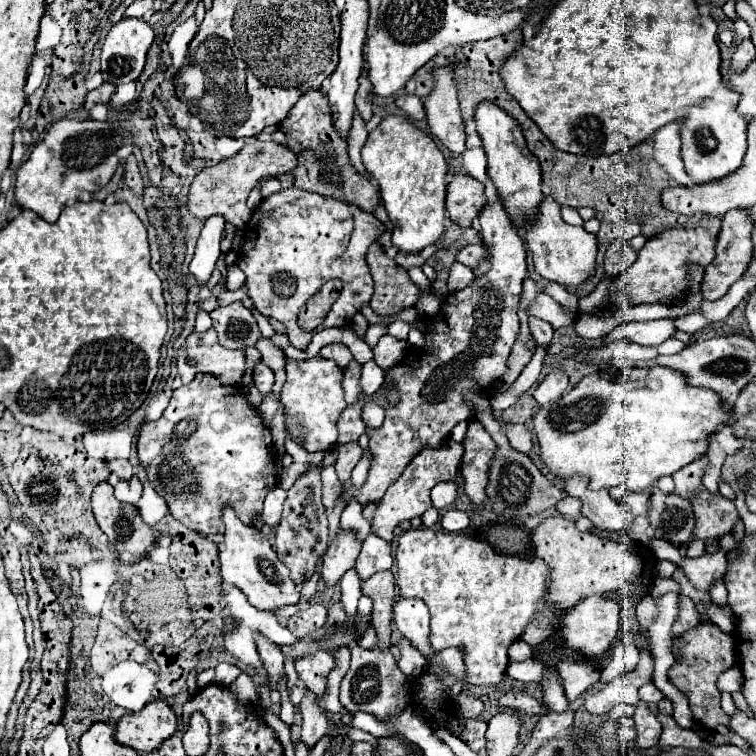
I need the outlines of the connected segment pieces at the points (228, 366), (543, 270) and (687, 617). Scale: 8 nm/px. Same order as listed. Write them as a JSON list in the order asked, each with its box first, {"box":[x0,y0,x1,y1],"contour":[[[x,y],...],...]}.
[{"box":[187,328,245,386],"contour":[[[215,328],[197,334],[193,332],[187,338],[187,358],[197,360],[197,370],[205,374],[213,374],[221,378],[227,386],[233,386],[235,382],[241,384],[241,374],[245,370],[245,354],[241,350],[227,350],[221,344],[217,344],[217,332]]]},{"box":[525,196,597,290],"contour":[[[545,196],[545,200],[539,206],[535,222],[531,222],[525,228],[525,242],[531,248],[535,272],[551,282],[577,290],[583,282],[587,282],[595,274],[597,236],[589,234],[583,226],[569,226],[567,222],[563,222],[561,208],[551,196]]]},{"box":[671,594,701,636],"contour":[[[681,594],[681,612],[677,614],[677,618],[673,622],[671,634],[679,636],[681,632],[687,632],[689,628],[693,628],[697,622],[701,622],[701,620],[699,620],[699,612],[697,612],[695,604],[685,594]]]}]

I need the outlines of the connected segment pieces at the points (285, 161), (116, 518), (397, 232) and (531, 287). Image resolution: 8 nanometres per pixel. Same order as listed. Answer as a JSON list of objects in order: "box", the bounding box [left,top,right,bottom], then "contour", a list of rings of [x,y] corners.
[{"box":[187,140,297,228],"contour":[[[253,140],[253,142],[245,144],[237,156],[227,158],[227,160],[219,162],[217,166],[205,168],[195,176],[195,180],[189,188],[187,208],[191,214],[195,214],[201,220],[207,220],[213,214],[223,214],[227,222],[235,224],[237,228],[243,228],[243,226],[247,226],[247,222],[251,218],[251,210],[247,208],[245,202],[247,202],[249,192],[255,188],[257,180],[261,180],[267,174],[291,172],[295,166],[297,166],[297,156],[285,144]]]},{"box":[93,482,159,560],"contour":[[[103,482],[99,484],[95,490],[93,490],[93,514],[95,514],[95,520],[99,524],[99,528],[107,534],[109,542],[115,546],[115,550],[119,552],[119,556],[127,556],[131,560],[139,560],[143,556],[147,556],[155,544],[157,544],[157,538],[159,538],[159,532],[155,532],[151,526],[147,526],[137,510],[135,504],[123,504],[119,502],[115,496],[113,496],[113,486],[109,482]]]},{"box":[361,114,447,252],"contour":[[[403,114],[383,118],[361,150],[363,164],[381,188],[381,200],[395,224],[393,244],[401,252],[421,252],[443,234],[447,162],[427,132],[405,120]]]},{"box":[521,278,539,306],"contour":[[[527,278],[527,280],[523,282],[523,296],[521,296],[521,306],[525,306],[525,304],[527,304],[529,300],[533,300],[537,294],[539,294],[539,290],[537,290],[535,282]]]}]

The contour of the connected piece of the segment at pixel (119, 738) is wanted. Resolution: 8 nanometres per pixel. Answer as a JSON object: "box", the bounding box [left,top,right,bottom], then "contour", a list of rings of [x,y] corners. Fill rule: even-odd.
{"box":[115,700,177,752],"contour":[[[165,700],[147,704],[141,712],[125,714],[115,728],[115,742],[137,752],[153,752],[177,732],[177,716]]]}

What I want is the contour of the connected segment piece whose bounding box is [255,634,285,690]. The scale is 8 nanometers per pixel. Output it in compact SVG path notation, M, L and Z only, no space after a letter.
M255 634L255 642L257 642L261 662L263 662L265 670L269 672L269 688L277 690L279 688L277 684L285 678L281 648L277 644L273 644L269 638L265 638L263 634Z

